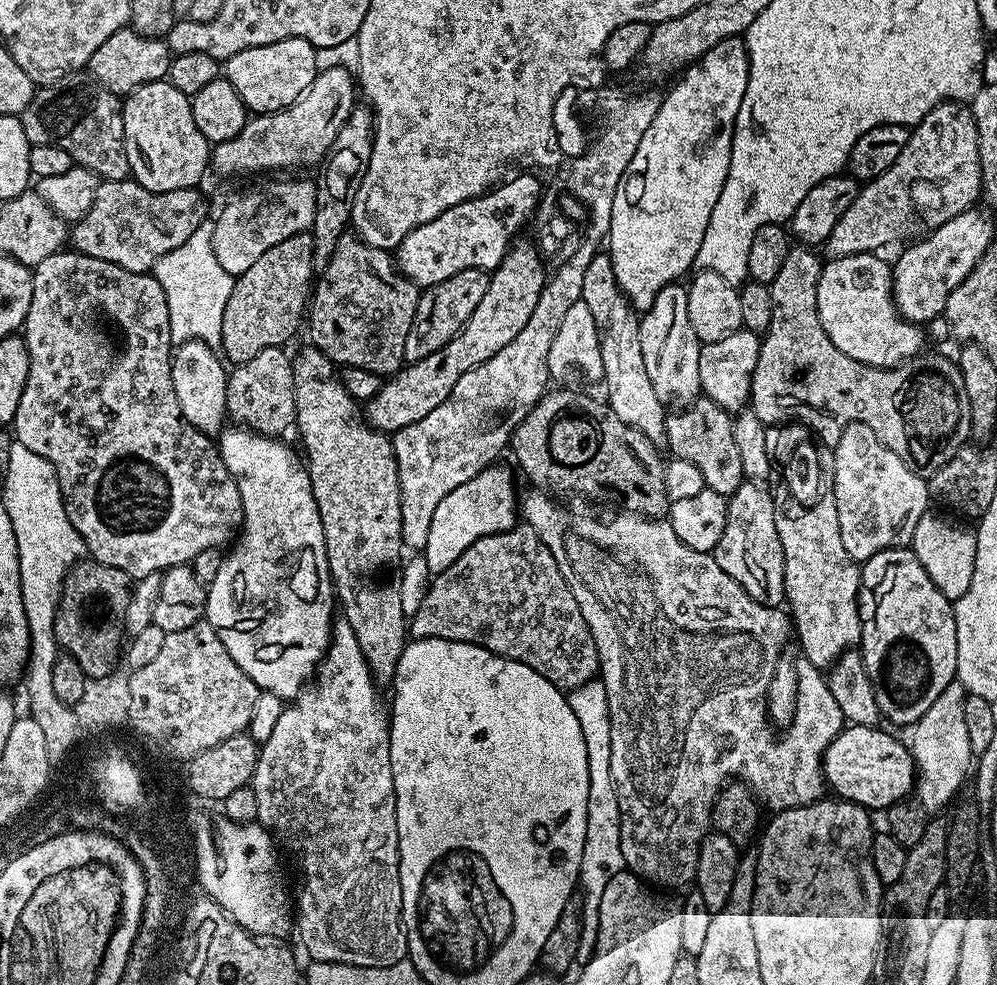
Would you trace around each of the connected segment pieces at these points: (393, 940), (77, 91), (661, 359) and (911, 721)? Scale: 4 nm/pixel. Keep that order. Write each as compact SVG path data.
M342 618L337 619L332 626L332 643L328 645L326 659L323 661L322 667L319 669L314 682L309 683L307 687L301 691L300 695L282 710L282 714L278 718L278 722L274 725L274 730L271 732L270 738L266 738L266 742L259 745L260 757L256 763L256 769L252 775L250 785L254 790L254 798L258 798L258 814L256 815L256 820L263 824L265 828L275 833L277 837L288 835L292 840L304 840L300 844L300 856L304 859L304 889L300 892L300 900L298 896L298 932L300 928L300 940L304 943L305 950L312 955L311 959L313 961L330 962L331 964L353 964L355 968L389 968L390 966L401 963L408 955L408 939L404 933L404 920L400 917L402 914L402 882L400 881L400 855L398 854L398 822L396 821L394 774L390 766L390 738L388 737L390 712L386 707L385 701L384 704L380 701L380 696L376 691L378 691L378 685L376 681L373 680L370 670L368 669L366 658L358 646L358 638L354 638L354 630L350 630L350 626Z
M83 71L76 72L53 84L37 87L32 101L19 113L22 130L26 130L29 144L53 144L62 146L66 154L70 154L73 165L90 170L101 180L126 180L130 176L130 162L126 158L126 142L124 141L124 110L121 97L106 90L91 75Z
M683 283L666 285L654 298L652 304L639 317L643 361L647 377L661 401L673 400L683 405L701 395L698 378L698 354L702 343L695 336L694 327L687 314L688 289Z
M908 546L887 548L863 561L859 599L862 601L862 627L858 652L872 679L881 717L892 724L916 725L938 694L956 679L958 634L953 601L946 599L942 590L930 582L930 574L922 570L922 562L918 562Z

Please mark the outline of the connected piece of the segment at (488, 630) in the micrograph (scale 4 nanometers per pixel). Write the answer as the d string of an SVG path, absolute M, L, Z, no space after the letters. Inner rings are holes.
M517 526L478 538L450 567L435 573L421 606L410 617L410 632L418 640L437 636L477 644L500 656L529 664L561 690L581 688L600 670L600 652L592 631L586 626L586 618L582 618L570 586L559 573L554 554L550 554L531 526Z

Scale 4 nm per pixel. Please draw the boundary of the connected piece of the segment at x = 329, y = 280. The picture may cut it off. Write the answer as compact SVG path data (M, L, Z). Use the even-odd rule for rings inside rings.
M345 235L340 245L337 246L336 252L333 254L331 260L323 271L319 273L318 279L314 284L314 291L310 296L310 320L312 316L312 340L311 343L320 352L328 355L328 359L337 366L349 368L350 366L358 366L362 370L370 370L371 372L379 372L381 374L395 374L405 367L406 361L404 358L404 351L406 350L406 338L408 332L412 329L412 319L416 313L416 307L420 301L421 289L408 279L407 276L402 275L399 268L396 267L396 262L393 253L387 248L375 248L366 243L365 240L357 238L355 235Z

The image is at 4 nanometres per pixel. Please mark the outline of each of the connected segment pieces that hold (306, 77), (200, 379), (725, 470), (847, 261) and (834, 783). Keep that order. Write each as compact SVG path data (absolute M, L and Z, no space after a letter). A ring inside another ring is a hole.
M291 36L270 46L254 46L234 54L223 65L223 75L238 90L249 113L263 114L288 108L314 82L316 49L301 36Z
M185 340L172 353L174 398L178 398L178 406L186 422L213 438L219 437L226 427L228 374L229 369L218 355L217 349L206 346L206 342L201 340Z
M707 398L697 399L691 406L680 411L684 410L685 412L680 412L677 416L669 415L666 420L667 447L672 450L671 455L675 459L692 462L702 474L706 488L722 494L725 498L733 496L746 480L742 470L742 457L734 443L733 417Z
M859 252L853 256L829 259L820 269L814 307L822 330L828 335L830 342L834 342L839 352L868 364L871 368L899 368L905 362L911 361L908 360L911 356L919 354L924 336L917 325L903 319L896 311L896 301L892 298L892 264L879 260L880 258L871 252Z
M854 724L845 727L835 738L829 742L822 757L824 778L829 789L832 788L841 800L850 800L853 804L875 810L886 810L891 804L897 804L913 791L916 783L916 764L913 760L909 745L900 740L895 740L888 732L883 732L883 727L869 726L867 724Z

